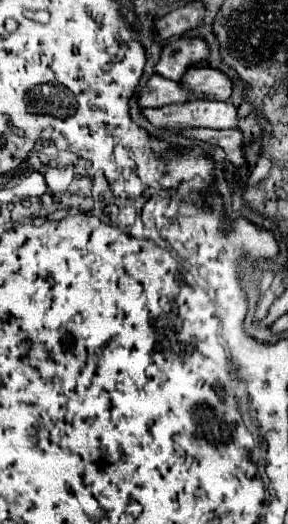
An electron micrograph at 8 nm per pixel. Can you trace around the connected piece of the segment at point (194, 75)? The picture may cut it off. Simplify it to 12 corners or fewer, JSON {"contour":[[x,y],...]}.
{"contour":[[191,68],[181,82],[195,98],[229,100],[231,78]]}

